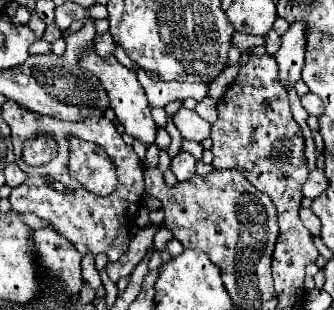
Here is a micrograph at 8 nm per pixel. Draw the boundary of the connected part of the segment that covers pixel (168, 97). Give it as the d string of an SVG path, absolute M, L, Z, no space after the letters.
M142 67L136 69L136 75L138 75L138 81L142 83L152 107L164 107L170 101L186 99L186 97L202 101L208 93L208 83L162 83L162 81L152 81L148 77L148 73L144 73Z

